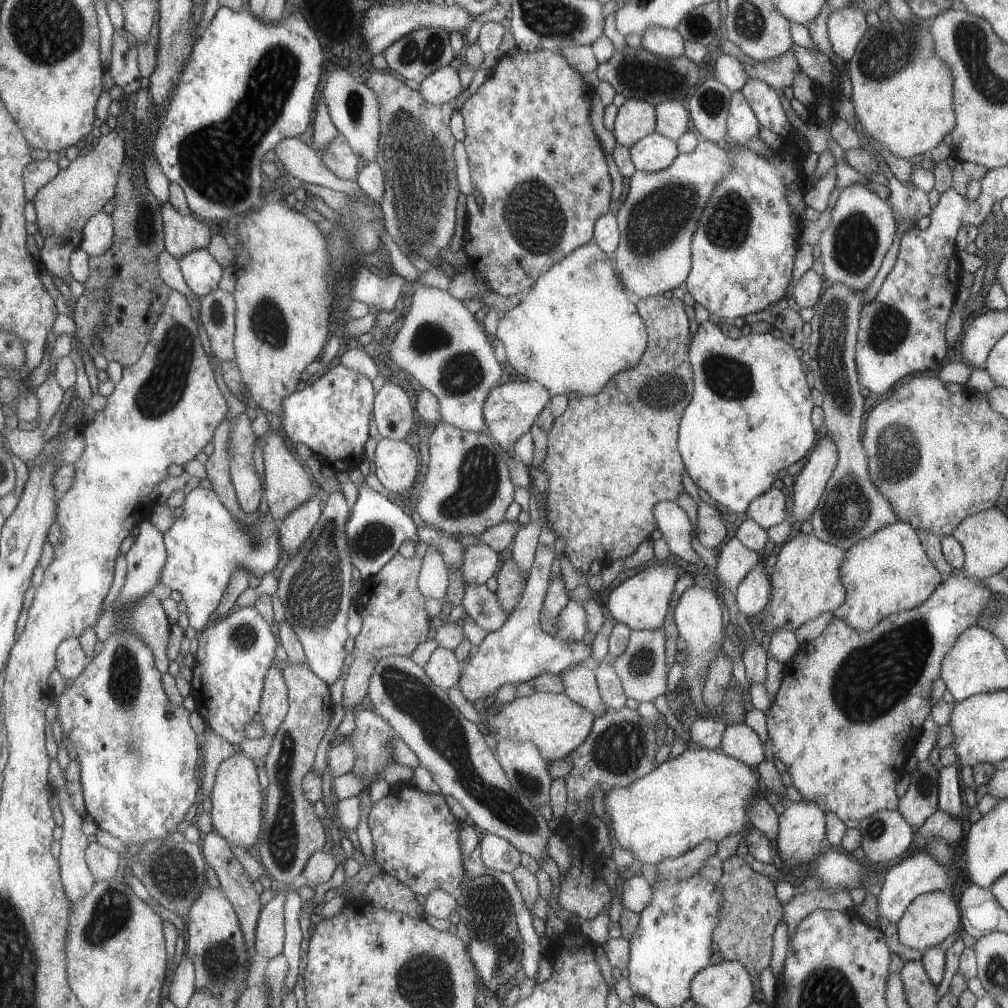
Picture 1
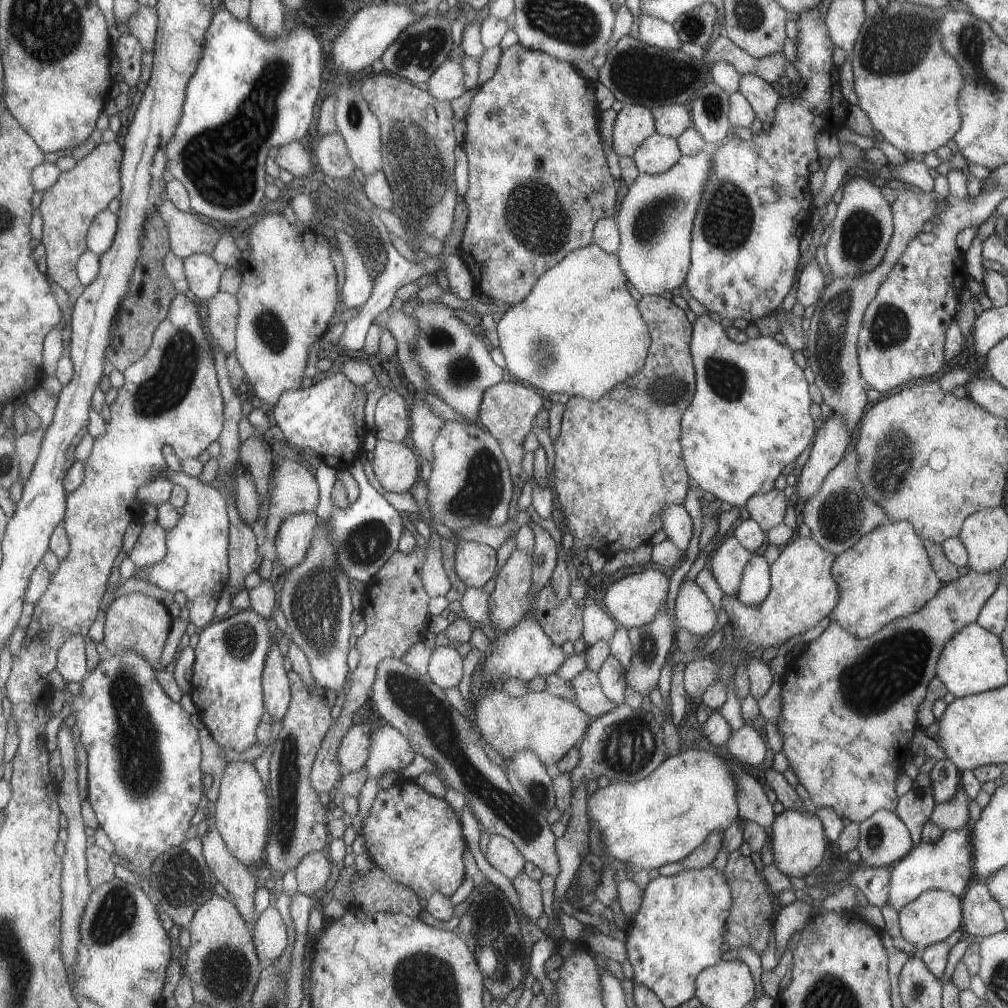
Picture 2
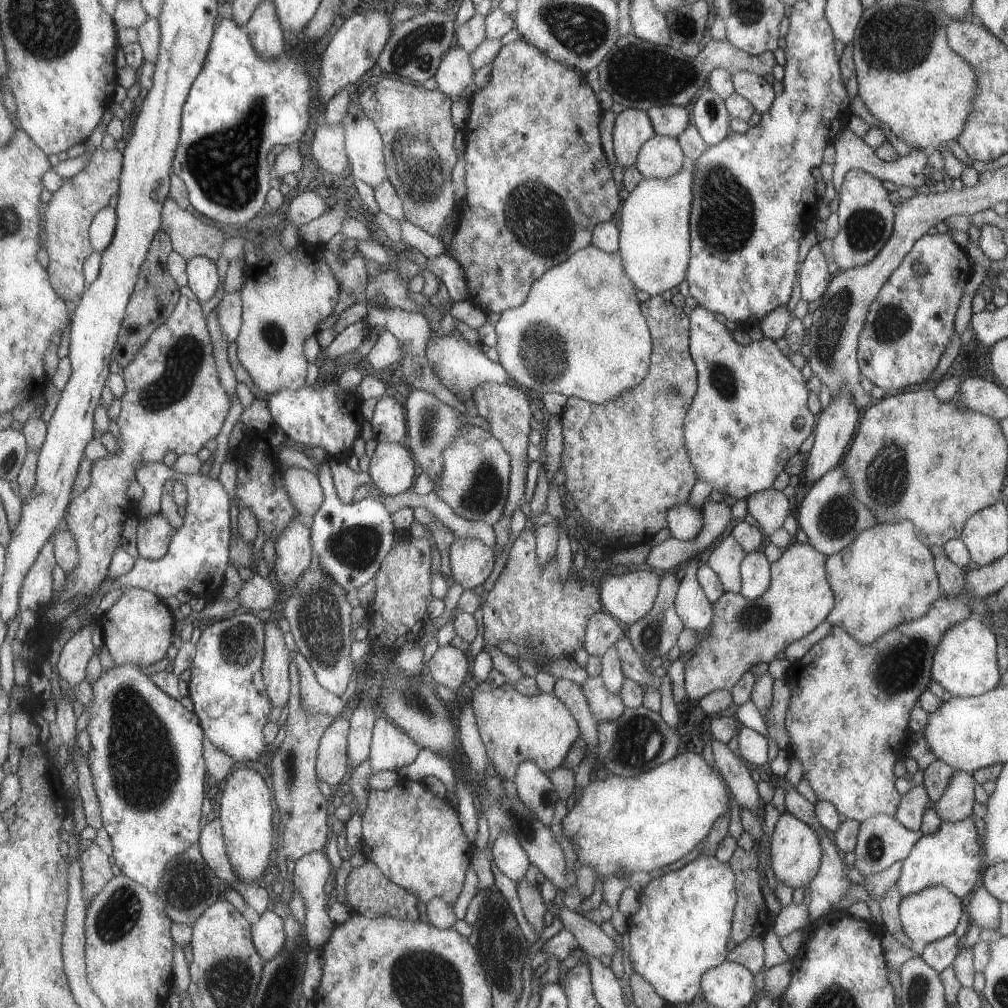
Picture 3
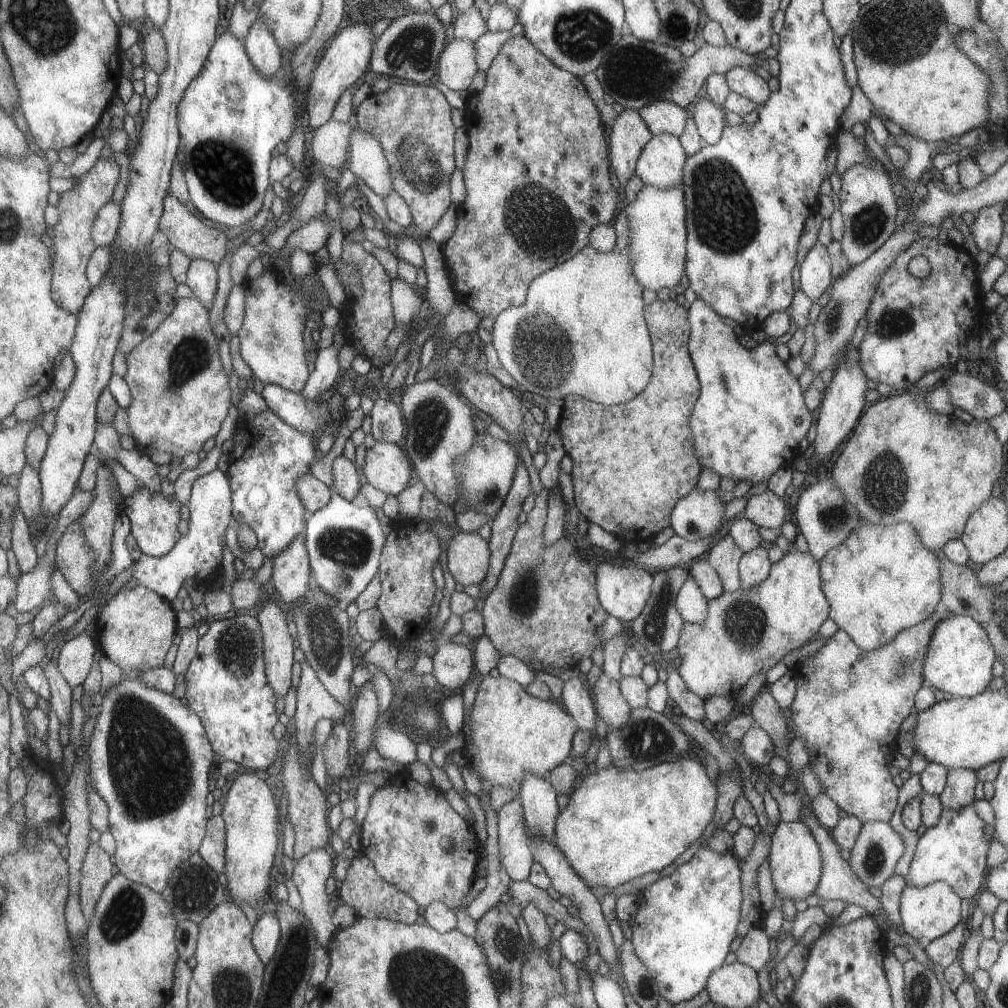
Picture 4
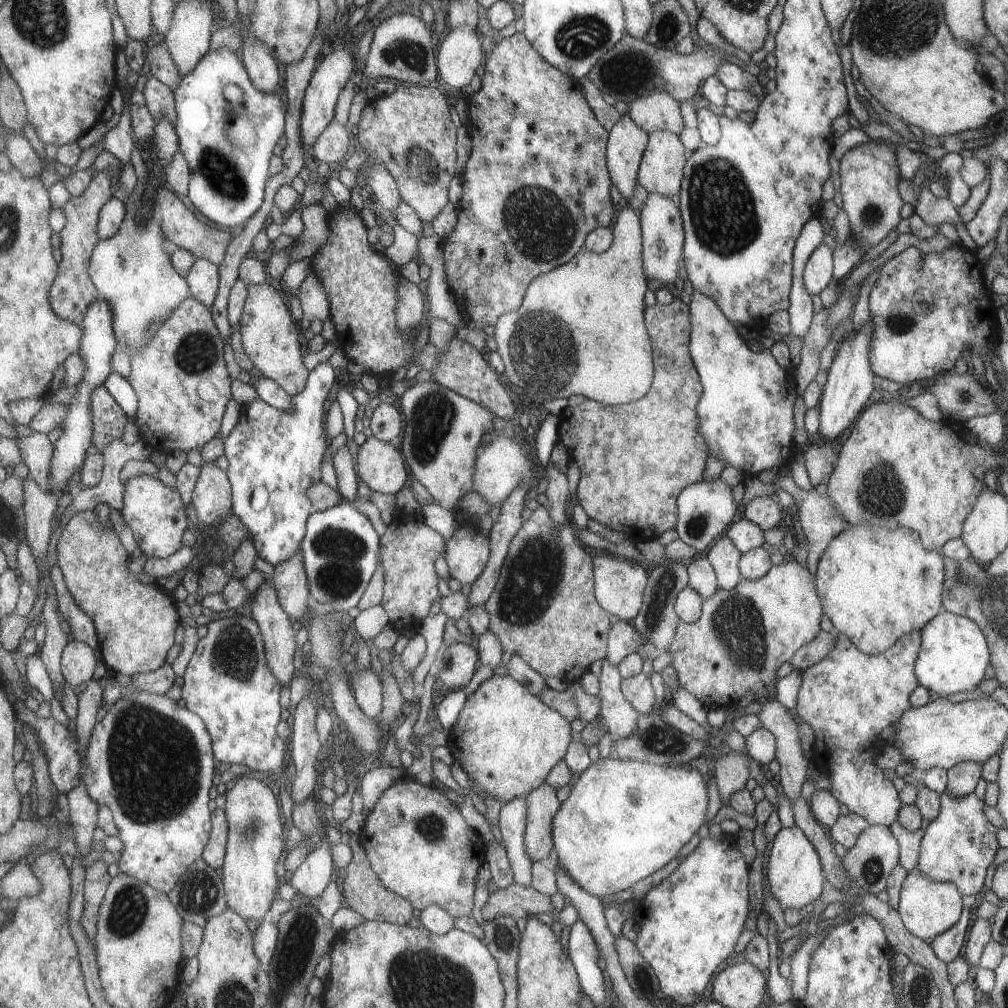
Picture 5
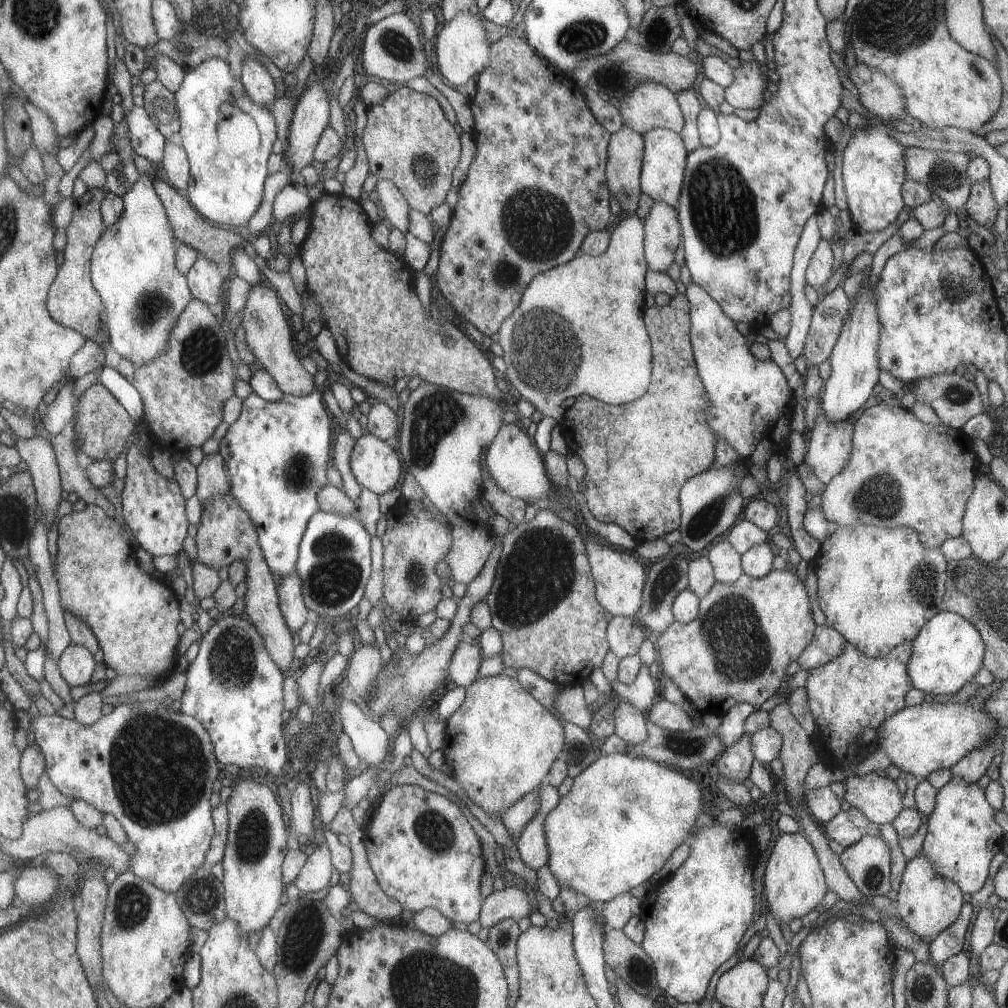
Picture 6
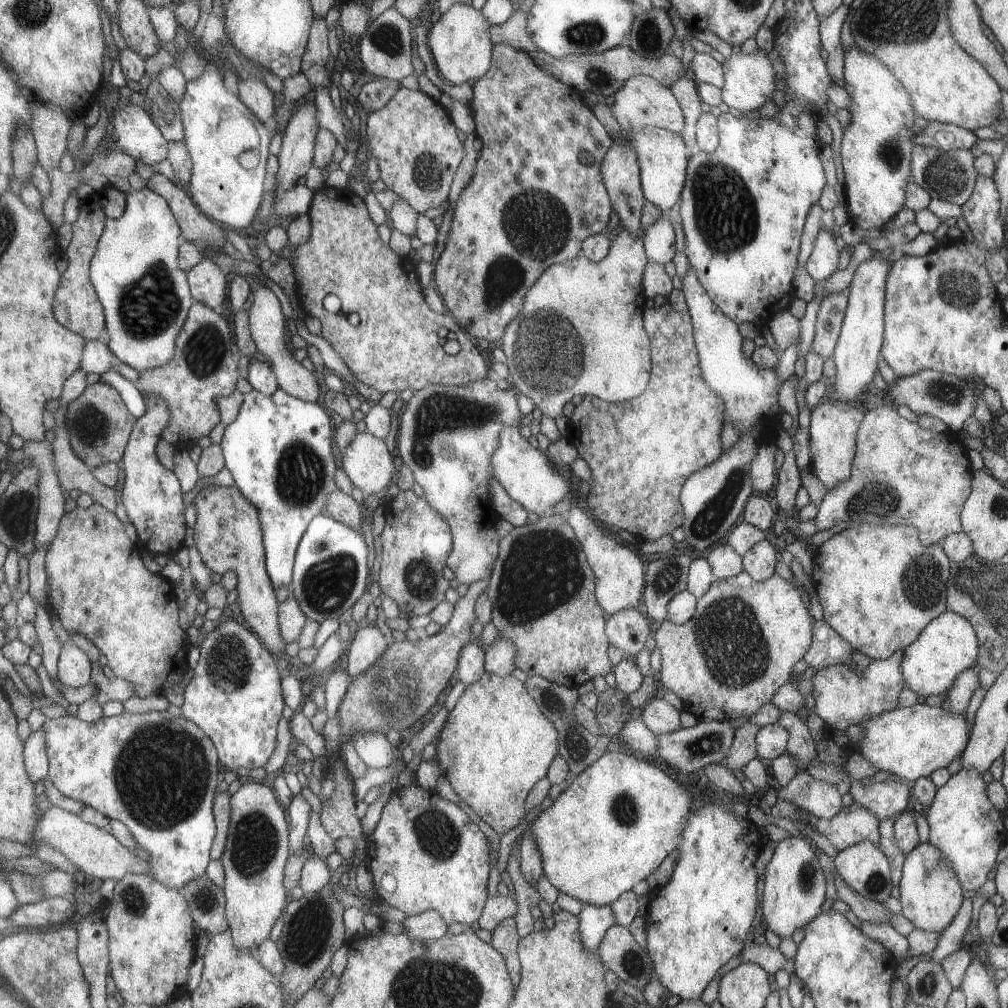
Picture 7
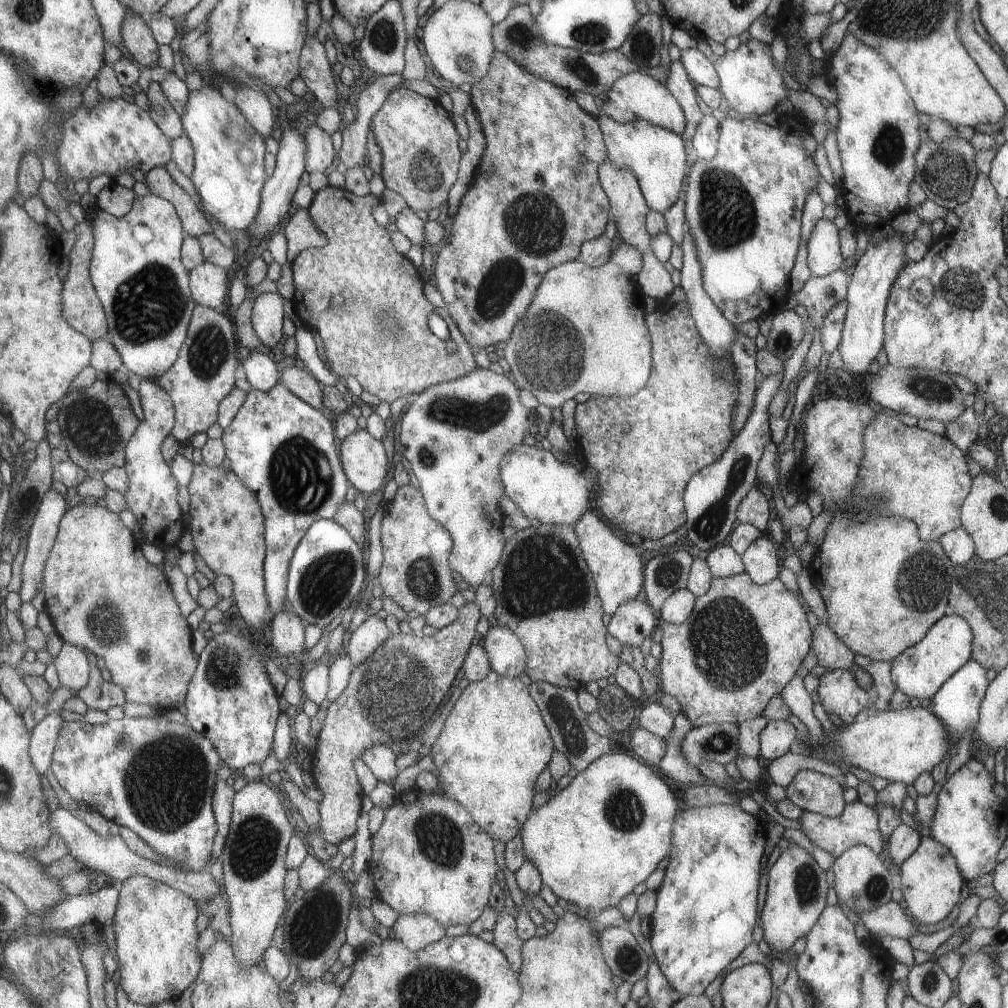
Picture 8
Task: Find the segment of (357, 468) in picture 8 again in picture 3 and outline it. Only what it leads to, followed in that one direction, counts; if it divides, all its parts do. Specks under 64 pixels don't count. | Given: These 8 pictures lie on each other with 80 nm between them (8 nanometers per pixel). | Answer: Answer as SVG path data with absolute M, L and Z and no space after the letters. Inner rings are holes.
M378 442L372 454L368 471L372 476L371 483L379 487L385 495L401 494L413 488L420 469L406 443Z

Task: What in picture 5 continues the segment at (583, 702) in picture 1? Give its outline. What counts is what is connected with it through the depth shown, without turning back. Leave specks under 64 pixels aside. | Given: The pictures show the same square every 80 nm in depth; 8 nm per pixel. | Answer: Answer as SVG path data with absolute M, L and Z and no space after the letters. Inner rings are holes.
M607 659L602 660L597 694L600 698L599 718L612 737L622 739L634 732L640 713L621 694L620 679L618 668L610 665Z

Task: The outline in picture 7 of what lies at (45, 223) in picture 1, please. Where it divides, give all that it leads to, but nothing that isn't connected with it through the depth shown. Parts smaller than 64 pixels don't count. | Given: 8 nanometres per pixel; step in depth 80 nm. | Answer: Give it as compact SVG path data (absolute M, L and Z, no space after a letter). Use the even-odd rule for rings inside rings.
M94 192L87 200L81 200L78 219L72 224L73 239L67 251L68 267L61 274L60 289L53 300L53 312L60 324L68 330L83 336L87 341L97 339L106 333L106 315L104 304L99 299L96 287L91 279L92 259L96 254L101 236L104 234L105 215L101 206L101 192Z

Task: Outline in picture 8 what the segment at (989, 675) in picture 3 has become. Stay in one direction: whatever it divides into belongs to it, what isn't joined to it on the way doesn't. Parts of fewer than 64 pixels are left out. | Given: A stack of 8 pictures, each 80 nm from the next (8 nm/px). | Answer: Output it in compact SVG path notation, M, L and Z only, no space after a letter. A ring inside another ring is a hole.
M946 614L938 622L933 622L931 629L921 638L917 645L903 650L893 658L892 678L905 696L910 698L929 699L941 684L954 674L965 662L972 658L972 628L963 618Z

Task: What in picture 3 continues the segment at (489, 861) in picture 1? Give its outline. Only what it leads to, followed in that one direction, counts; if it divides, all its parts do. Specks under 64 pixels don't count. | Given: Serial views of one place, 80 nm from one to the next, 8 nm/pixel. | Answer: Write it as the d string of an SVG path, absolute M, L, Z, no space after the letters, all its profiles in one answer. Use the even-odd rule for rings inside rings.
M503 831L493 844L492 856L496 866L511 881L518 884L525 880L530 856L515 833Z

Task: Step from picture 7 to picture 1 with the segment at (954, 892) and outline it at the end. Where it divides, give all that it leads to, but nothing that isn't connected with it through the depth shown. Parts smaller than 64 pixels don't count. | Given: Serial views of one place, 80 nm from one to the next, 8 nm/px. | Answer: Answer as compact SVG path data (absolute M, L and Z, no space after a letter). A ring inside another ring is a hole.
M943 891L922 893L905 910L903 917L896 924L896 934L901 946L923 953L929 948L939 945L945 936L959 928L960 910L951 894Z

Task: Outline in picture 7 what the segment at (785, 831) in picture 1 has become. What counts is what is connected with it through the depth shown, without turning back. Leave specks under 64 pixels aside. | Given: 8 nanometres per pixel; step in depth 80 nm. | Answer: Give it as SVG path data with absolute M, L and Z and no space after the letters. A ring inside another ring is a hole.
M788 836L778 842L764 875L762 920L779 939L791 937L799 926L805 927L807 922L812 922L819 915L819 906L825 902L825 876L815 854L801 836Z

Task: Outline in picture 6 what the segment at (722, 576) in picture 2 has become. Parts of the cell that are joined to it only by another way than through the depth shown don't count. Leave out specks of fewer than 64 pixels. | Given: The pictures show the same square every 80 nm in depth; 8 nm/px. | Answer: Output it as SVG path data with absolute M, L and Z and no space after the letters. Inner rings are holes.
M725 539L717 542L708 552L714 579L720 583L732 583L742 573L740 554Z

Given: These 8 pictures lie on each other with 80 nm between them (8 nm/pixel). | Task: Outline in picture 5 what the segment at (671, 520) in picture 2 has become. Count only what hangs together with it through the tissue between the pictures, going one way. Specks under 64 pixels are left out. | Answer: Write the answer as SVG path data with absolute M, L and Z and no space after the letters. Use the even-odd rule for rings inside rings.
M718 477L711 481L701 479L701 482L694 482L681 490L676 498L676 525L674 526L681 543L693 547L699 553L717 534L721 534L730 525L729 522L735 512L740 511L740 507L733 500L731 489L730 485Z

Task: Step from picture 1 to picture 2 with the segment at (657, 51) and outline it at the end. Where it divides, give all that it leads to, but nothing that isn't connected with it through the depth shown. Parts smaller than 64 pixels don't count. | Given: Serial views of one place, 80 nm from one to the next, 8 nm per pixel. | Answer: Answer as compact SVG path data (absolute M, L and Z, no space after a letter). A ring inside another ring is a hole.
M641 14L638 19L637 39L647 46L659 48L659 50L679 50L681 41L671 23L666 23L659 18Z

